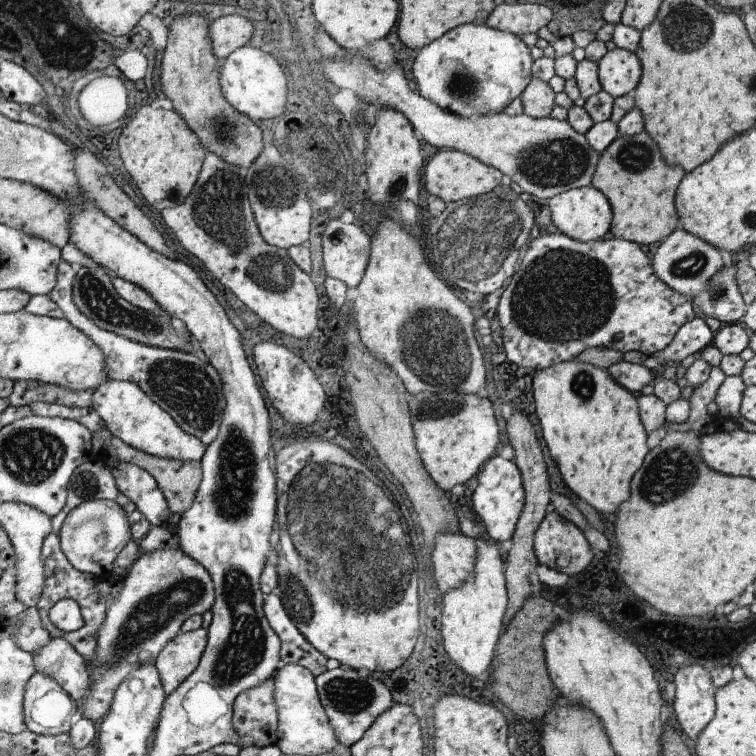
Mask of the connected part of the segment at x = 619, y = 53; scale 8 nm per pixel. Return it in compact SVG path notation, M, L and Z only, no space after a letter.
M625 49L608 51L597 65L600 85L614 99L635 91L643 77L643 66L639 57L635 52Z

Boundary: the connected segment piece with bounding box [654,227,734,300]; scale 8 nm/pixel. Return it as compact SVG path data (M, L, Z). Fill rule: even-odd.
M678 227L658 246L654 254L655 272L675 292L682 293L693 300L696 294L705 290L705 285L714 274L717 274L723 267L734 266L732 255L733 253L719 250Z

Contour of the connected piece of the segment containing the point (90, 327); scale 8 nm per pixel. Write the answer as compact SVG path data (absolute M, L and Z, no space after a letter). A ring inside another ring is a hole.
M63 261L58 272L58 286L48 296L66 314L65 320L86 333L103 350L107 378L134 382L155 404L171 414L183 432L198 437L205 446L215 443L223 425L226 398L223 396L222 378L209 362L200 360L193 353L144 345L107 329L100 329L94 321L79 312L73 302L74 268Z

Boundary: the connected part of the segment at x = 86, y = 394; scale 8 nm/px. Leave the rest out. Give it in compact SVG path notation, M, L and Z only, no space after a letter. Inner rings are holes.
M16 381L8 402L14 407L30 405L32 402L57 403L67 408L93 407L93 390L75 392L65 387L43 384L37 381Z

